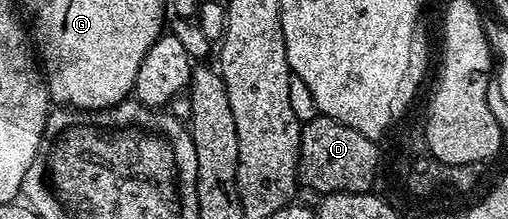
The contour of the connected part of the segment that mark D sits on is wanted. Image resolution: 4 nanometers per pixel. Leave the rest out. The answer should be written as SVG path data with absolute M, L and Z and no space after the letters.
M322 114L303 124L299 147L298 183L318 194L328 192L371 192L379 172L379 147L376 141L357 134L353 126L345 126Z

